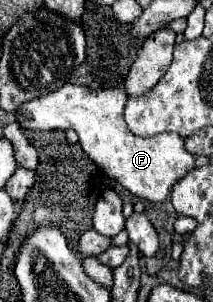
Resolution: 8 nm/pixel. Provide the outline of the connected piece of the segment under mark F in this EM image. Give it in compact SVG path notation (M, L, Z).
M64 84L48 96L22 104L22 108L16 112L16 118L26 130L76 130L82 150L106 176L116 178L138 198L162 202L170 194L172 186L194 168L194 156L184 150L184 140L174 132L164 132L150 138L132 134L122 116L124 104L124 90L90 90L88 86L80 84Z

